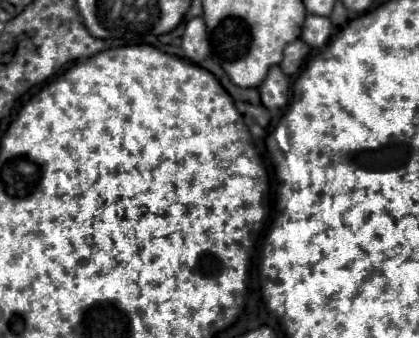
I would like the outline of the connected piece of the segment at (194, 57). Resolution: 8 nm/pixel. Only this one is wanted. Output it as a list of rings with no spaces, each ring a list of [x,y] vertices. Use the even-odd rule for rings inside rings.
[[[192,18],[186,22],[181,47],[186,58],[194,64],[200,64],[210,54],[210,42],[208,42],[208,34],[206,34],[206,24],[202,18]]]

